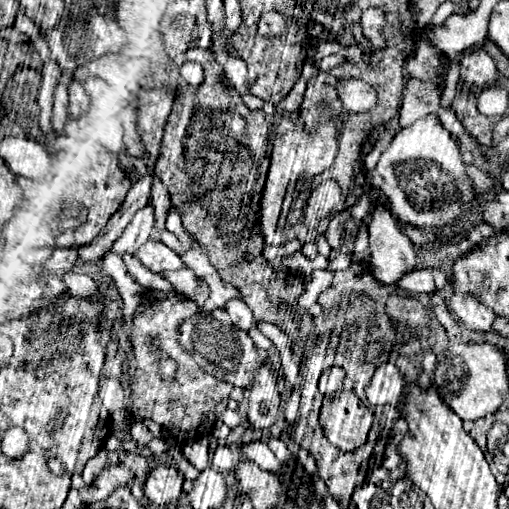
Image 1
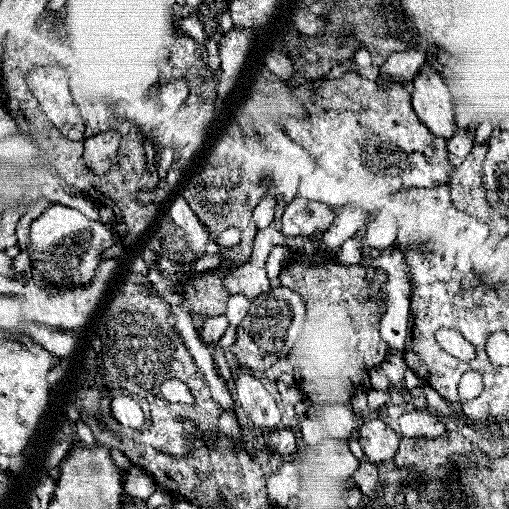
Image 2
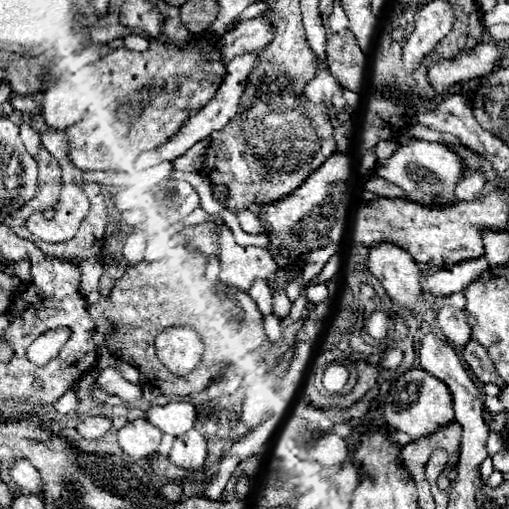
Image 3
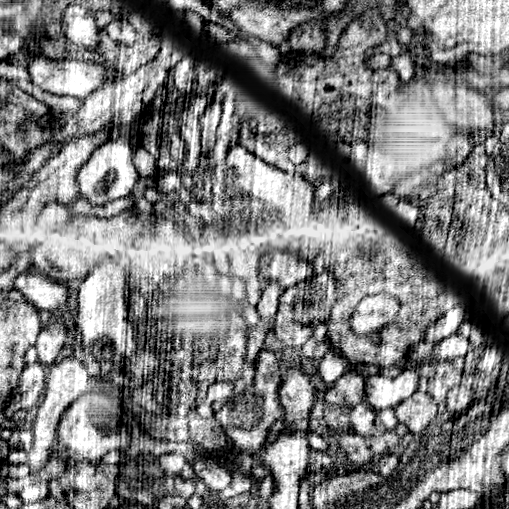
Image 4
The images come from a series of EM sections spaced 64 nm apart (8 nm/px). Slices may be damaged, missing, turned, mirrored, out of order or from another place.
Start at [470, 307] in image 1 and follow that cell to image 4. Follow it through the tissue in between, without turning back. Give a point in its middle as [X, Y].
[50, 340]

